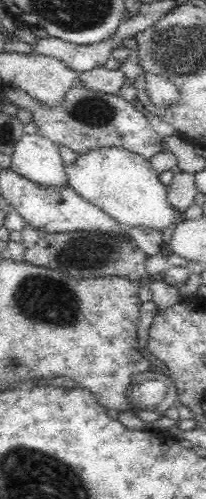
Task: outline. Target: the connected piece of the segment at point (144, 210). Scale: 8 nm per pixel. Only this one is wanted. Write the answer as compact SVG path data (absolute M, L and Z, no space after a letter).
M117 146L89 149L81 153L77 161L66 167L68 185L93 205L116 219L123 227L141 227L163 232L182 222L183 212L170 206L167 185L159 180L159 174L151 168L149 160L131 150Z

